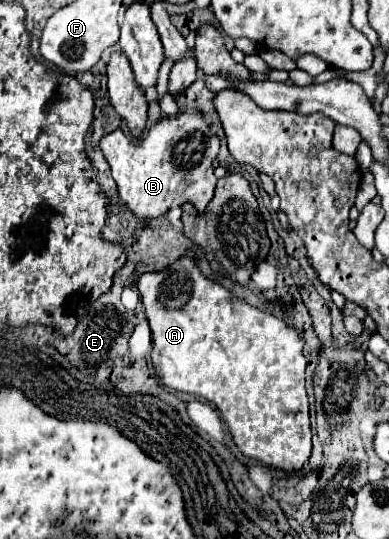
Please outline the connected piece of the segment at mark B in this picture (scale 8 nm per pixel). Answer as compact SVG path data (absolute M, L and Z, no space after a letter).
M183 110L179 118L161 120L155 126L151 126L151 130L145 134L145 138L137 138L137 140L129 140L121 130L115 130L115 132L103 136L99 146L101 146L105 160L111 166L113 180L119 190L119 198L125 202L125 206L137 218L157 218L185 202L191 202L197 208L197 212L201 214L215 194L217 178L213 174L211 162L219 154L219 138L215 134L213 136L209 134L209 126L197 110Z

